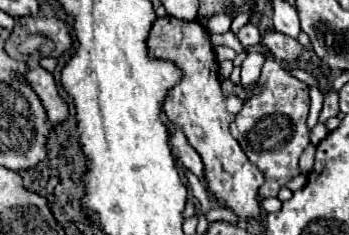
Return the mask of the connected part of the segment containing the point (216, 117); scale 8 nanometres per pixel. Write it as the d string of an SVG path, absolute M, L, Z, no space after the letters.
M173 16L157 18L149 36L149 54L173 60L183 70L181 84L177 84L177 88L169 92L169 100L165 100L165 116L169 116L169 120L183 130L189 144L201 152L201 158L205 160L205 186L209 194L223 206L231 208L239 218L259 218L261 206L257 190L263 184L263 174L249 162L239 142L229 132L231 114L225 108L225 96L219 82L219 64L207 28L195 20L185 22Z

